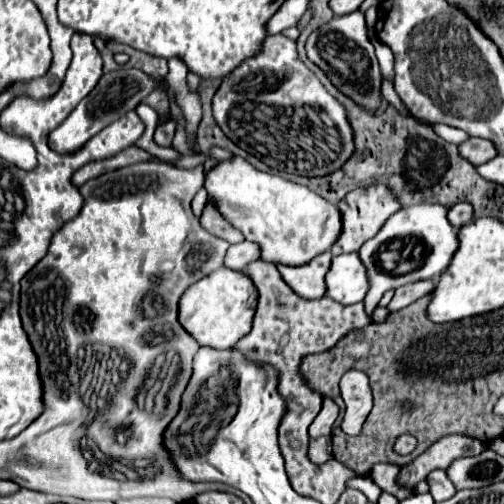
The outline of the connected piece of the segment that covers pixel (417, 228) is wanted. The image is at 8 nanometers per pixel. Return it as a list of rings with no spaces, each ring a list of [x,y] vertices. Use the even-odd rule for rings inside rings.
[[[419,204],[395,212],[375,238],[359,248],[359,258],[367,270],[367,282],[371,282],[365,296],[365,310],[373,312],[377,302],[387,290],[417,280],[437,280],[449,266],[451,256],[457,248],[457,230],[447,222],[447,208],[441,204]]]

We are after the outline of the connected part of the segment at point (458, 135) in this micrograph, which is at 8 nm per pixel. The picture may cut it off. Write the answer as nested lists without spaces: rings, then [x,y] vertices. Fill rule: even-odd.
[[[423,122],[423,124],[431,126],[431,128],[435,130],[435,134],[439,134],[443,140],[447,140],[447,142],[451,142],[451,144],[459,145],[469,139],[468,134],[463,132],[463,130],[455,130],[455,128],[445,126],[445,124],[429,124],[429,122]]]

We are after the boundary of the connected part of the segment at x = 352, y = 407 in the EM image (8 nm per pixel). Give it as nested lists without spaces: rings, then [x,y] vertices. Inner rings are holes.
[[[349,370],[341,378],[339,388],[345,403],[345,416],[343,416],[341,428],[345,434],[355,436],[361,432],[371,406],[373,406],[369,378],[363,372]]]

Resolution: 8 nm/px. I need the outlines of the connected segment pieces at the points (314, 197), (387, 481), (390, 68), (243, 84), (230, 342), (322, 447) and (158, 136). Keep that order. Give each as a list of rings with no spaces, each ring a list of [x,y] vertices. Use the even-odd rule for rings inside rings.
[[[237,154],[205,170],[203,188],[207,190],[207,202],[215,204],[219,214],[243,232],[245,240],[255,242],[261,258],[267,262],[301,266],[313,256],[327,252],[341,234],[341,214],[337,206],[331,206],[307,186],[255,170]]]
[[[375,464],[375,466],[373,466],[373,470],[371,470],[371,478],[373,478],[373,482],[375,482],[381,490],[385,490],[385,492],[411,496],[411,494],[413,494],[413,490],[411,490],[411,488],[397,486],[397,482],[395,482],[397,472],[399,472],[399,468],[397,468],[397,466],[393,466],[393,464]]]
[[[377,36],[372,39],[372,44],[374,45],[375,54],[377,56],[383,76],[393,83],[395,76],[393,52],[388,46],[383,44]]]
[[[275,34],[267,36],[261,46],[261,52],[243,60],[215,92],[213,116],[219,128],[273,170],[299,176],[335,172],[353,154],[353,132],[345,108],[299,60],[293,40]],[[277,106],[299,110],[277,110]]]
[[[219,268],[183,292],[183,298],[179,298],[179,324],[199,342],[199,346],[225,350],[235,346],[235,342],[251,330],[255,304],[257,292],[253,282],[241,272]]]
[[[323,436],[323,438],[317,438],[317,440],[311,440],[309,442],[309,452],[307,456],[311,458],[311,462],[315,464],[323,464],[327,462],[333,454],[331,454],[331,438]]]
[[[173,120],[163,122],[163,124],[159,124],[157,130],[155,130],[155,142],[161,144],[161,146],[171,146],[173,134],[175,134],[175,122],[173,122]]]

